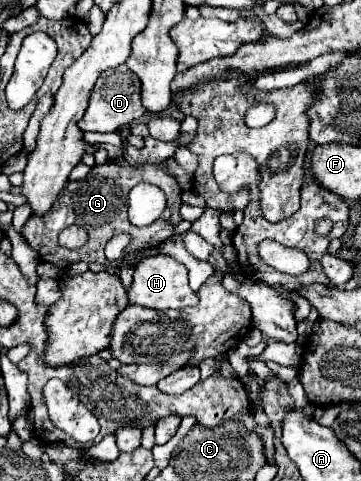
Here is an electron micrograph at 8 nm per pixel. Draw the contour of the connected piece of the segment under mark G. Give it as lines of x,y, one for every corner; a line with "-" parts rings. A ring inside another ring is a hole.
166,160
156,162
156,164
146,162
146,164
138,164
138,166
102,164
102,166
92,168
86,178
76,180
76,182
68,182
68,186
64,186
64,190
60,192
56,206
52,206
52,210
48,214
44,214
44,218
32,218
30,216
24,230
22,230
22,236
24,236
26,244
32,250
36,250
44,262
50,262
52,266
56,266
60,270
64,270
70,264
80,262
80,260
84,260
88,264
96,262
96,264
106,266
108,260
104,256
104,246
116,234
128,234
132,238
130,244
124,248
124,256
136,248
154,248
160,242
164,242
166,238
170,238
174,234
174,224
180,220
180,214
178,214
178,208
182,204
180,194
182,194
182,190
178,186
178,180
172,174
168,174
168,170
166,170
-
140,182
148,182
148,184
158,186
166,194
166,200
168,200
164,214
146,228
138,228
138,226
130,224
130,220
126,216
126,208
128,208
126,196
-
70,224
84,226
88,230
88,236
90,236
88,242
78,250
66,250
66,248
58,246
60,230
70,226

